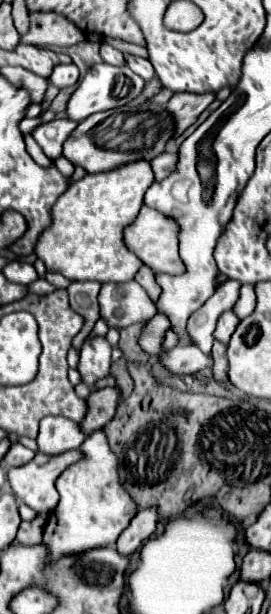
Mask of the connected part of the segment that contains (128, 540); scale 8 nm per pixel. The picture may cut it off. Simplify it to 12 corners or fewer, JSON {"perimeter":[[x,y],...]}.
{"perimeter":[[156,510],[138,512],[116,550],[132,556],[156,530]]}

